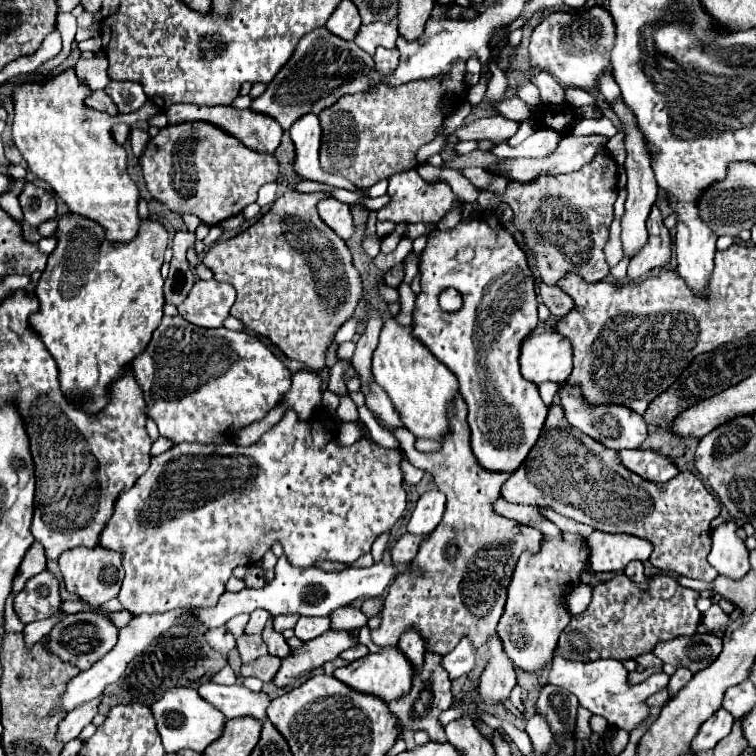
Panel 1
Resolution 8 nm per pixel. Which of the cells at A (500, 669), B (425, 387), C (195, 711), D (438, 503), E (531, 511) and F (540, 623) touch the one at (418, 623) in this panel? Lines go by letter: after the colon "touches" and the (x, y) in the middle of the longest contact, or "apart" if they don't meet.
A: touches (488, 637)
B: touches (449, 419)
C: apart
D: touches (444, 508)
E: touches (506, 516)
F: touches (512, 577)

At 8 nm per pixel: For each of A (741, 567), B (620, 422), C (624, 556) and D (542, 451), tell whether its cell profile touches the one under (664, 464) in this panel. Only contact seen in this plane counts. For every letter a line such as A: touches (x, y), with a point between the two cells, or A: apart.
A: apart
B: touches (628, 449)
C: apart
D: touches (641, 476)

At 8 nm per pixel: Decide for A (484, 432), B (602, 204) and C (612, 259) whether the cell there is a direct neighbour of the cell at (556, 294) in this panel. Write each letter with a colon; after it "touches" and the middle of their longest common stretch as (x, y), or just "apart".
A: touches (537, 291)
B: touches (548, 284)
C: apart

